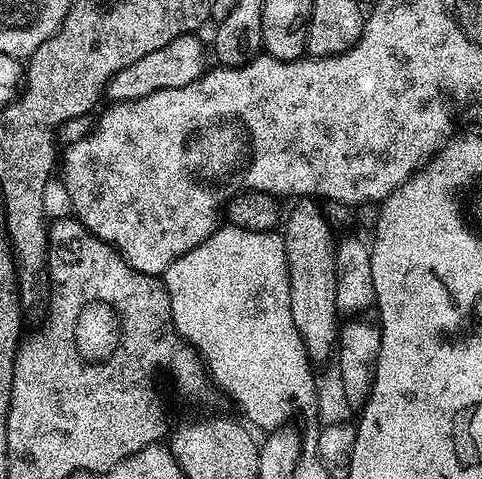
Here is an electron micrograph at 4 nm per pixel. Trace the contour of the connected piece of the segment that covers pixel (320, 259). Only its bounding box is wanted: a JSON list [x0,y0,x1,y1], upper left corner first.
[282,197,338,364]

